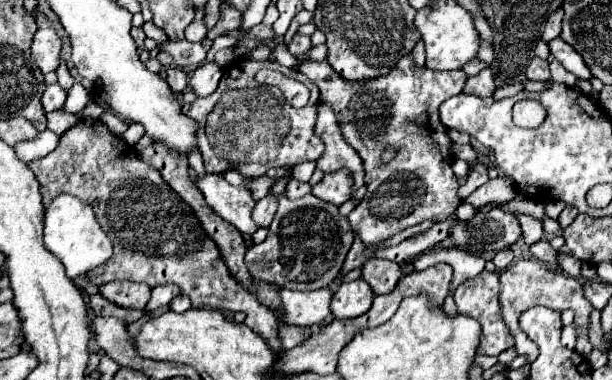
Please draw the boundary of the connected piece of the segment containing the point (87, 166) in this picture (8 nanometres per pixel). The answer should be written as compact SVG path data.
M81 118L75 126L71 126L59 140L59 146L45 158L29 162L29 168L33 170L37 182L39 182L39 190L43 196L43 204L47 206L47 202L51 198L55 198L57 194L73 194L77 196L81 202L87 202L93 212L97 222L101 224L103 232L111 238L113 242L113 256L87 272L87 280L95 286L113 282L113 280L131 280L131 282L147 282L151 288L155 286L163 286L163 284L177 284L181 288L181 294L187 294L191 298L191 306L195 308L215 308L215 310L231 310L231 312L245 312L245 322L247 326L259 334L261 338L265 338L265 342L269 344L269 348L279 354L283 350L281 340L279 340L279 328L281 322L279 318L275 318L275 314L271 310L267 310L267 306L259 304L255 294L251 294L249 290L243 290L235 278L231 278L219 248L215 246L215 242L211 242L211 238L207 238L205 230L199 226L199 220L195 218L193 210L179 198L179 194L175 194L167 182L161 178L161 174L145 164L139 156L137 150L127 146L127 142L123 142L121 136L115 136L113 132L107 130L107 126L101 120L93 120L93 118Z

